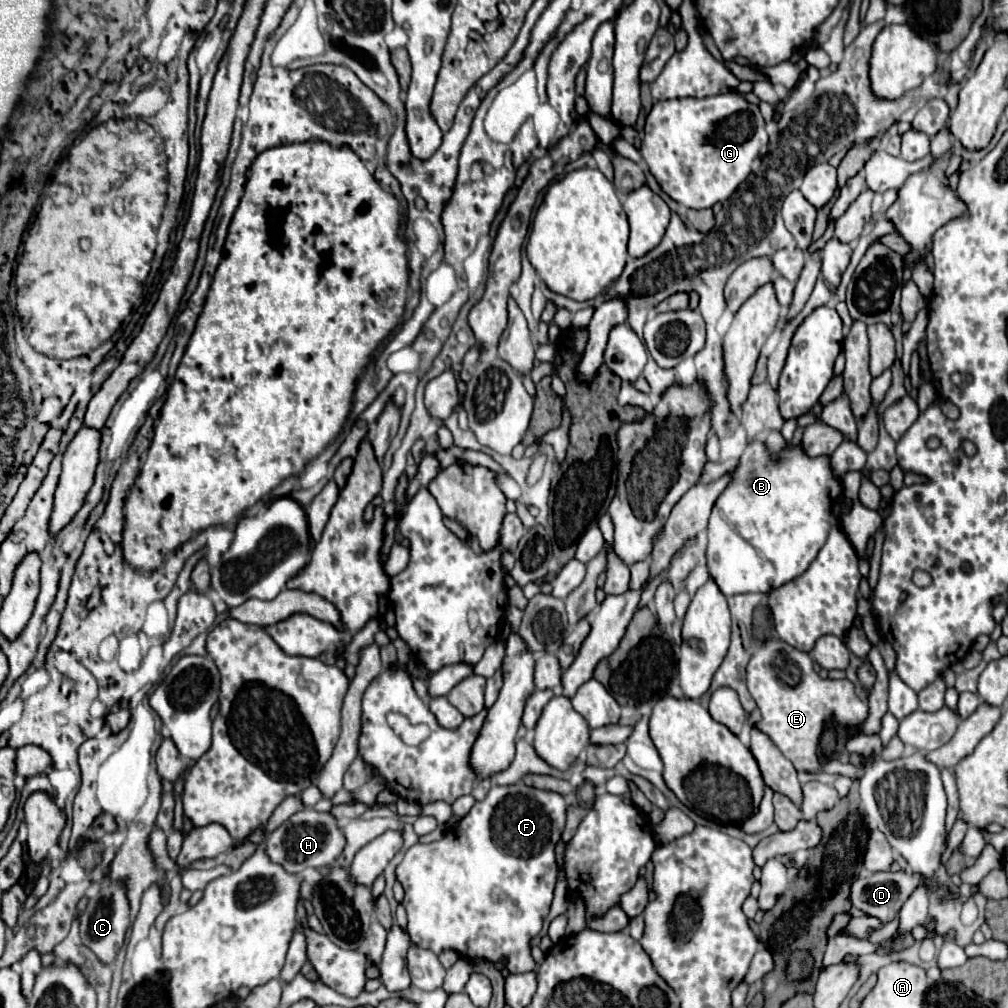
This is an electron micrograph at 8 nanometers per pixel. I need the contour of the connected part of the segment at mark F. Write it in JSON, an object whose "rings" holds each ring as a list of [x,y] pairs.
{"rings":[[[514,782],[508,786],[492,786],[490,794],[482,800],[476,802],[472,806],[472,810],[460,820],[460,824],[456,828],[450,828],[448,838],[446,834],[442,836],[442,840],[438,842],[430,842],[430,844],[416,844],[412,846],[404,860],[400,862],[400,866],[396,868],[396,876],[400,880],[400,884],[404,886],[404,908],[408,914],[408,934],[410,940],[418,946],[426,946],[428,950],[434,950],[436,954],[440,954],[442,950],[458,950],[458,954],[466,960],[476,960],[476,958],[484,958],[490,962],[502,962],[506,960],[506,968],[510,972],[526,972],[526,970],[534,970],[536,962],[530,956],[530,940],[536,938],[542,932],[544,920],[548,918],[550,912],[550,904],[552,904],[552,892],[554,892],[554,884],[556,884],[556,876],[558,876],[558,866],[556,866],[556,854],[554,848],[560,842],[562,830],[566,826],[566,800],[562,794],[558,792],[548,792],[548,790],[540,790],[540,788],[530,788],[524,782]]]}

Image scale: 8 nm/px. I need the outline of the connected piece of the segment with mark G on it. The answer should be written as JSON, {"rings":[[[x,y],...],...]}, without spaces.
{"rings":[[[736,92],[716,94],[710,98],[676,98],[656,102],[646,118],[644,134],[640,152],[662,190],[678,204],[696,210],[724,202],[750,174],[750,164],[760,154],[760,148],[768,144],[766,124],[758,106],[746,102]]]}

